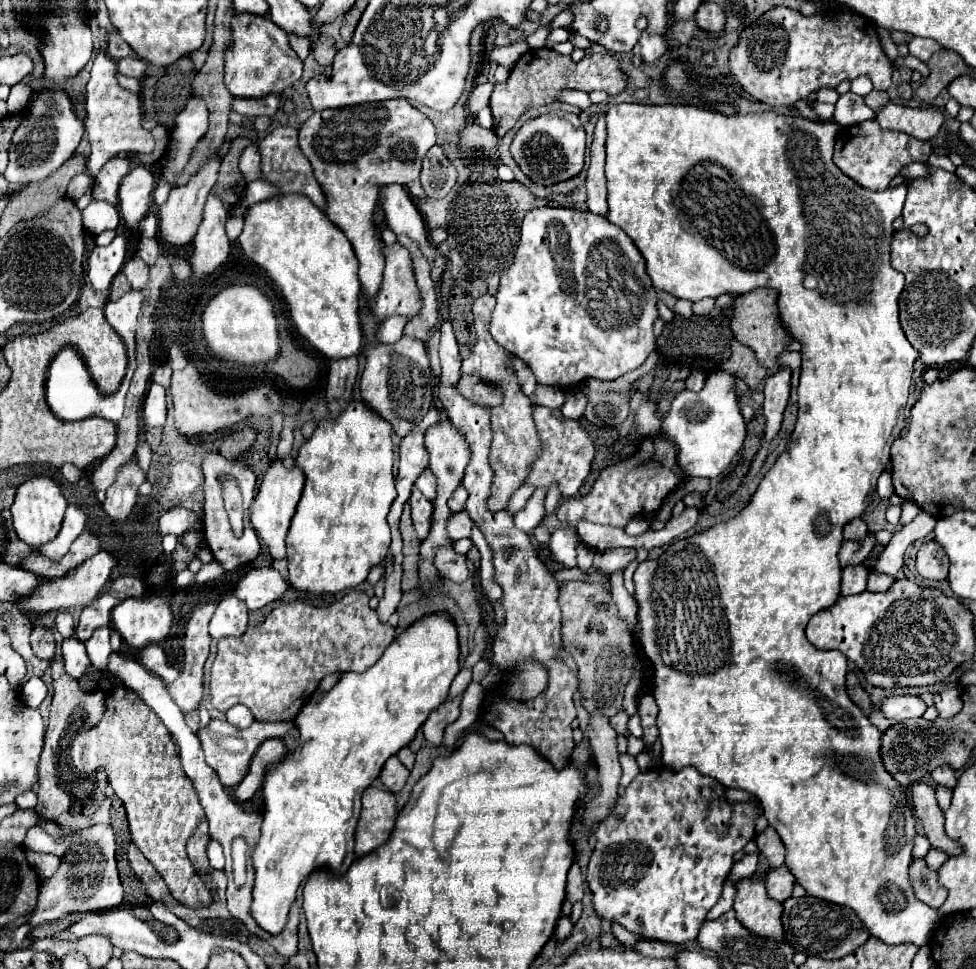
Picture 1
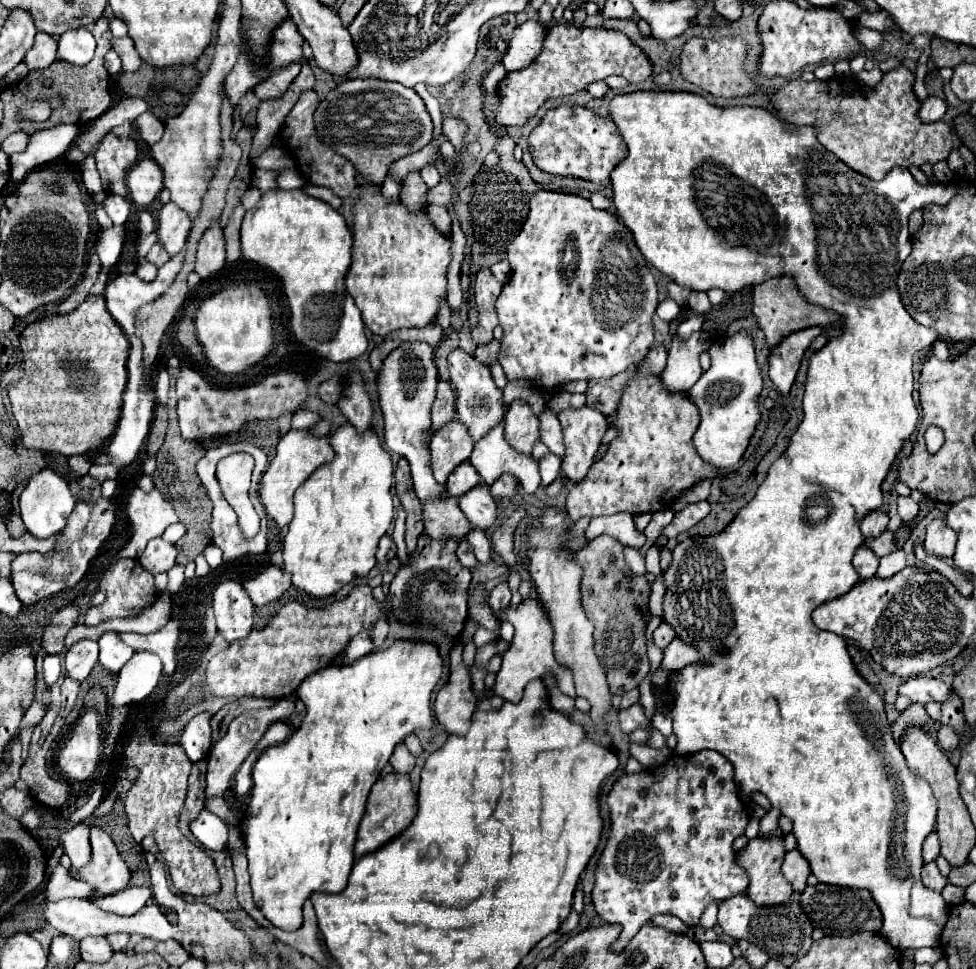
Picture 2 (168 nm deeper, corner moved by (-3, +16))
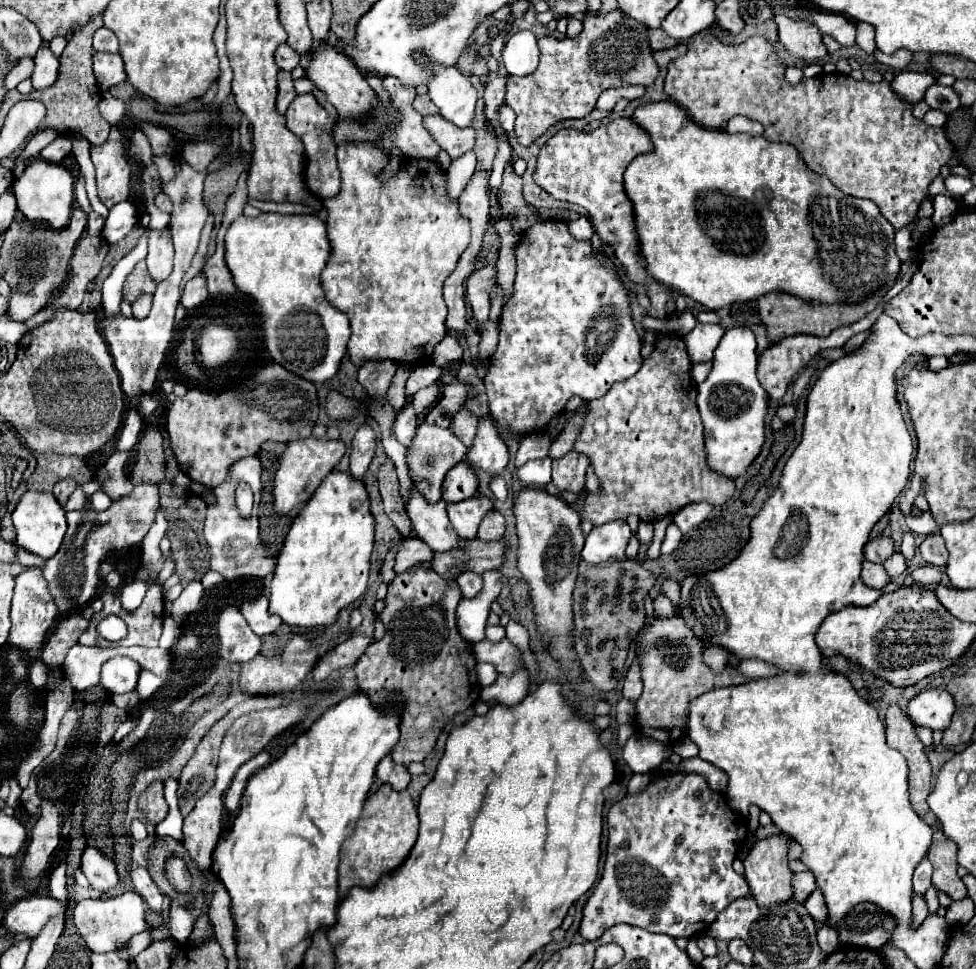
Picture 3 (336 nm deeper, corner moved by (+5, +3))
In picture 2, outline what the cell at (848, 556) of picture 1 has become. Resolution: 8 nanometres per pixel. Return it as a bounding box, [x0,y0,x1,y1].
[862,530,896,556]

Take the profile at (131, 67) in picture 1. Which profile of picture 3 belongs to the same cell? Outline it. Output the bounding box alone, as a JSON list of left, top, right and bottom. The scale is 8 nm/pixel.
[92,53,126,91]

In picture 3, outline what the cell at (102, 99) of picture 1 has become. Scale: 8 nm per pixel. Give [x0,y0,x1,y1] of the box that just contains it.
[154,157,174,181]

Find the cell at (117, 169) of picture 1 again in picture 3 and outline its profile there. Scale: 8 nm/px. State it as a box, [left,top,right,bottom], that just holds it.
[90,141,130,209]

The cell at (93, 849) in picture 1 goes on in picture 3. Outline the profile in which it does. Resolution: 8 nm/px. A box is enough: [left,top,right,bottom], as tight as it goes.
[82,847,118,891]

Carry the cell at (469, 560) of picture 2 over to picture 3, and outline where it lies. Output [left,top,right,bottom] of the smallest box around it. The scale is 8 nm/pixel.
[456,571,482,599]

